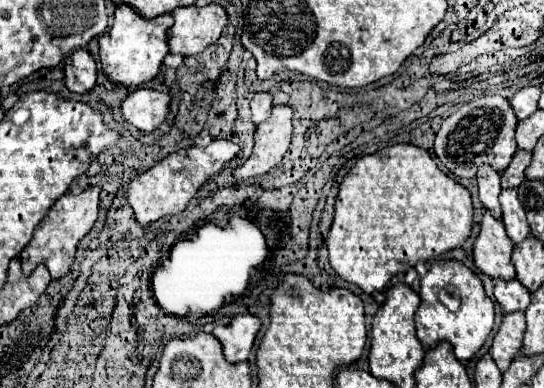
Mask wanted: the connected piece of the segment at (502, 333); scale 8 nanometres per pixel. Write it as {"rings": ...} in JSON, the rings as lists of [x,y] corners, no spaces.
{"rings":[[[508,312],[502,318],[502,324],[494,336],[490,356],[498,364],[502,372],[510,366],[510,358],[514,358],[522,348],[522,334],[524,334],[526,322],[524,312]]]}

